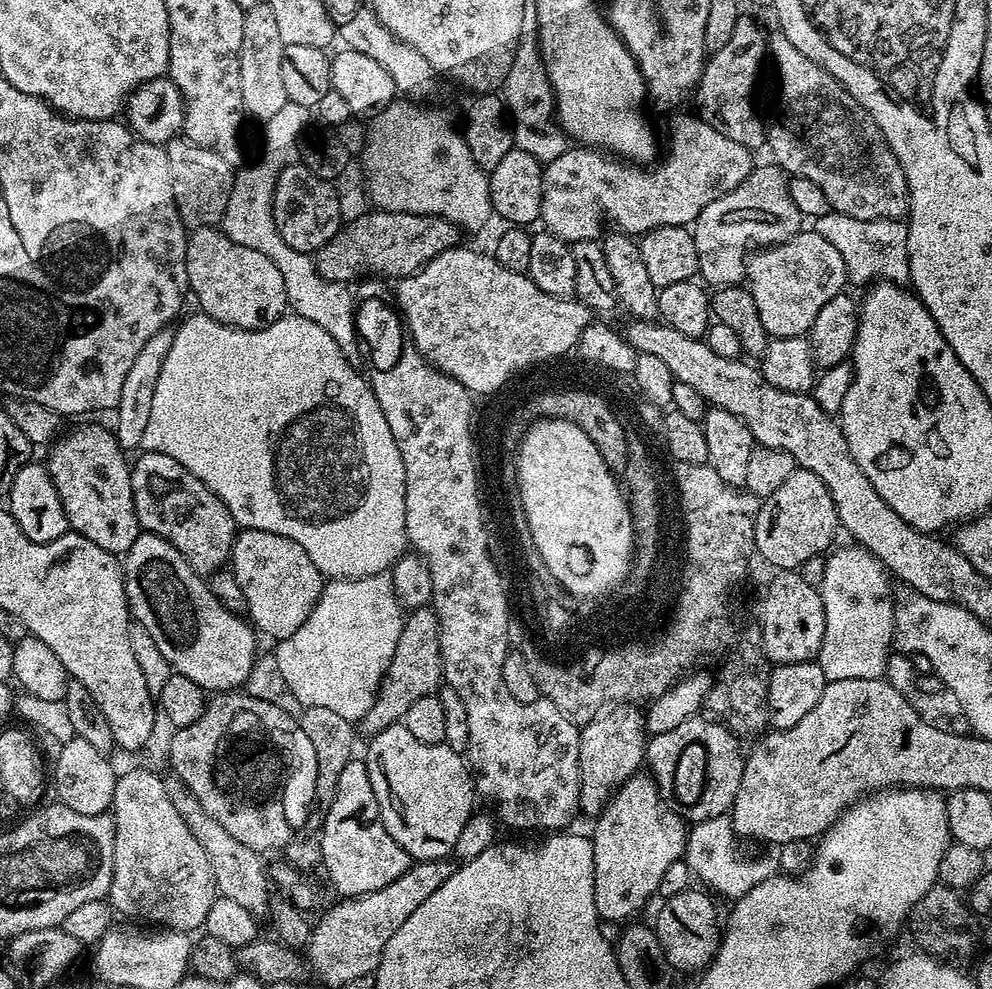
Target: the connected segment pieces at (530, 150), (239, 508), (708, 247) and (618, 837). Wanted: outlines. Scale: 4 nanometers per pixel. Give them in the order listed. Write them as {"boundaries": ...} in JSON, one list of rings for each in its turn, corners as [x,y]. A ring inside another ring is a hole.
{"boundaries":[[[[528,3],[522,14],[522,34],[514,54],[514,62],[510,66],[510,74],[506,74],[502,85],[502,99],[506,105],[507,115],[510,117],[512,130],[512,142],[518,150],[526,150],[530,158],[534,158],[541,166],[554,162],[558,154],[562,154],[570,146],[567,136],[560,130],[559,123],[554,122],[554,101],[552,98],[552,87],[550,78],[546,74],[544,60],[540,56],[540,37],[538,35],[538,18],[536,17],[535,3]]],[[[203,314],[195,315],[190,317],[180,329],[175,329],[173,344],[170,346],[169,353],[166,354],[165,361],[162,362],[161,374],[158,376],[158,382],[154,389],[154,402],[151,403],[150,422],[146,425],[142,443],[143,451],[166,454],[170,458],[174,458],[174,462],[182,462],[182,466],[186,466],[186,470],[190,470],[190,474],[194,474],[194,478],[198,478],[209,490],[218,494],[218,498],[222,498],[222,502],[228,507],[230,514],[241,529],[266,530],[270,534],[282,534],[282,538],[290,538],[290,542],[298,542],[298,546],[302,546],[302,550],[306,550],[306,554],[310,554],[310,562],[314,562],[314,566],[318,566],[323,577],[337,580],[357,580],[363,576],[379,576],[387,573],[395,564],[396,559],[405,555],[406,549],[409,547],[408,535],[406,534],[406,466],[402,466],[402,454],[398,454],[394,434],[390,434],[390,425],[386,422],[386,414],[382,414],[382,406],[378,406],[378,398],[372,392],[371,383],[365,377],[363,380],[356,373],[357,369],[349,364],[347,358],[342,354],[338,342],[334,342],[334,338],[330,338],[330,334],[326,334],[326,330],[322,330],[322,326],[310,322],[310,318],[285,314],[265,328],[242,330],[241,328],[231,328],[228,324],[220,324],[214,318]]],[[[767,162],[753,167],[752,173],[734,190],[710,202],[694,221],[698,250],[698,276],[713,289],[740,286],[746,280],[746,257],[757,246],[781,244],[802,230],[802,217],[790,198],[789,177],[783,168]],[[756,244],[756,245],[755,245]]],[[[635,774],[612,793],[608,805],[595,817],[596,829],[590,832],[590,839],[594,850],[594,906],[601,921],[624,922],[635,917],[632,915],[659,893],[666,869],[684,855],[689,825],[681,813],[680,817],[660,799],[664,798],[651,775]]]]}

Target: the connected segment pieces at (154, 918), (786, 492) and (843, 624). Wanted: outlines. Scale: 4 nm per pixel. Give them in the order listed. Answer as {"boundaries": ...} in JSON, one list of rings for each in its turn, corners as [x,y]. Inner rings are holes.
{"boundaries":[[[[132,768],[129,772],[121,771],[116,777],[114,798],[110,815],[114,826],[114,870],[107,899],[113,909],[124,916],[129,916],[129,921],[144,922],[149,920],[149,925],[159,926],[164,930],[173,932],[195,933],[203,929],[206,914],[210,914],[210,906],[214,906],[217,898],[214,874],[210,870],[210,862],[198,846],[194,834],[182,822],[182,814],[174,810],[174,802],[170,802],[170,794],[165,777],[151,772],[148,768]]],[[[798,466],[779,490],[763,497],[756,519],[755,551],[766,563],[773,564],[773,569],[799,570],[806,558],[824,556],[833,547],[832,539],[839,528],[840,519],[826,482]]],[[[837,547],[827,557],[826,574],[818,589],[826,614],[826,634],[822,638],[818,663],[822,666],[824,677],[828,681],[849,680],[850,678],[879,680],[885,675],[887,660],[894,648],[896,604],[894,599],[892,600],[893,581],[890,579],[890,573],[884,563],[868,553],[865,548],[851,547],[840,549]]]]}

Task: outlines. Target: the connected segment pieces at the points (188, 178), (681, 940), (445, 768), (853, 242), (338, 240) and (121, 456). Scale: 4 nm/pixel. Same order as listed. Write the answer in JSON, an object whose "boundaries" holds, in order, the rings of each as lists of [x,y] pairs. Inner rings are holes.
{"boundaries":[[[[183,135],[175,136],[166,146],[166,151],[170,162],[170,182],[174,190],[174,202],[185,229],[210,228],[219,225],[224,219],[226,202],[230,202],[234,175],[233,165],[228,164],[226,158],[218,158],[218,154],[214,154],[214,150],[210,150],[206,146],[198,146],[198,142],[189,140]]],[[[689,890],[682,894],[674,894],[663,901],[664,905],[656,912],[654,927],[658,942],[662,942],[662,950],[677,973],[703,973],[716,958],[722,939],[722,916],[716,913],[717,901],[707,891]]],[[[403,722],[386,726],[369,740],[366,763],[370,786],[374,786],[390,838],[416,862],[451,857],[458,834],[474,811],[474,777],[465,757],[445,743],[418,742]]],[[[833,212],[815,217],[814,231],[838,254],[842,254],[844,270],[849,281],[863,286],[871,286],[877,282],[899,284],[909,283],[910,262],[908,261],[908,226],[899,220],[863,220],[850,218],[850,214]]],[[[371,211],[347,221],[333,240],[316,251],[316,269],[322,278],[348,284],[361,278],[413,276],[426,262],[461,243],[461,229],[441,216]]],[[[84,424],[77,432],[61,435],[51,445],[46,467],[52,475],[54,486],[58,490],[58,498],[62,498],[62,506],[68,515],[68,526],[79,536],[90,538],[94,546],[102,546],[102,550],[113,554],[123,554],[134,546],[134,538],[142,531],[132,497],[132,469],[126,452],[116,440],[115,431],[103,428],[100,424]]]]}

